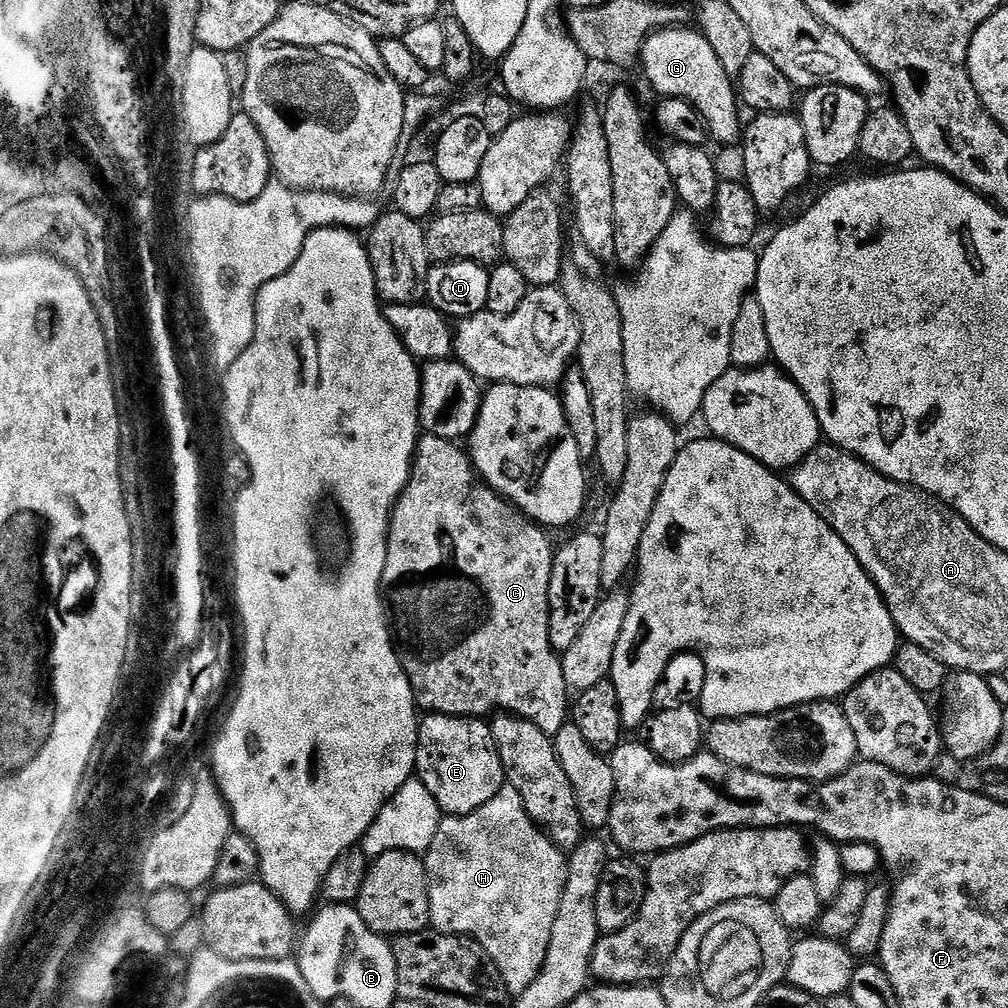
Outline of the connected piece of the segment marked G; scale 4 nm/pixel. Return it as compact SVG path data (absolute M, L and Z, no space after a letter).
M668 28L665 32L653 31L644 42L644 76L652 83L654 91L661 92L661 97L684 100L692 105L692 109L704 121L707 135L711 139L713 136L720 144L732 144L742 136L742 108L738 103L733 77L728 76L726 70L722 70L722 62L718 62L718 54L714 54L710 42L706 42L706 38L701 36L699 31L691 31L676 28Z

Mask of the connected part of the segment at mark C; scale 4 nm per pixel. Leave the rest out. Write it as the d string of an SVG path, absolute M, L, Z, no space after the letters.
M421 435L416 442L412 470L408 473L408 484L400 491L400 496L397 497L388 517L388 549L380 578L380 594L392 634L392 646L396 649L396 657L400 659L402 670L408 675L412 695L425 713L484 718L493 710L499 710L501 713L529 720L534 726L538 726L541 734L552 738L558 730L562 730L562 726L570 716L570 693L564 687L561 657L552 649L552 644L548 640L548 587L552 573L554 544L548 541L549 533L541 525L535 520L528 519L515 504L505 500L499 492L484 483L469 453L465 449L463 452L460 447L459 443L446 438Z

